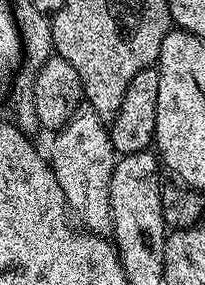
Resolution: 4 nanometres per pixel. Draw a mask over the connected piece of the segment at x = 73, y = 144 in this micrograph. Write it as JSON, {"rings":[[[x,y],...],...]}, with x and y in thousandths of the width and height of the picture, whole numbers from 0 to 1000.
{"rings":[[[400,382],[273,463],[259,488],[234,568],[263,596],[273,635],[293,635],[327,730],[351,754],[361,740],[356,765],[424,814],[532,828],[556,779],[537,730],[537,625],[556,604],[566,533],[522,435],[459,389]]]}

